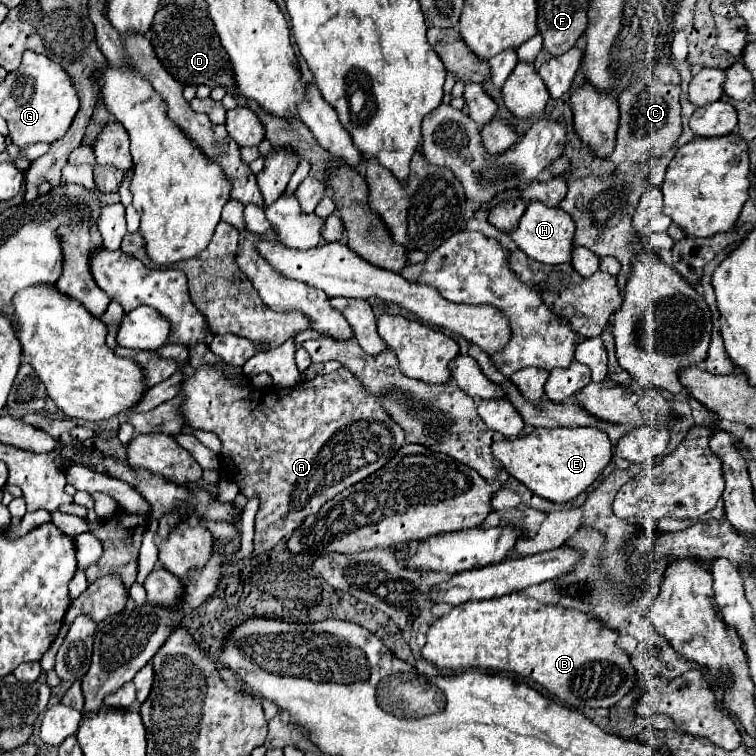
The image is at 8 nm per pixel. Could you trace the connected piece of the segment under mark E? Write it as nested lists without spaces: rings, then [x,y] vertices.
[[[532,428],[532,432],[528,436],[520,436],[520,438],[504,438],[500,442],[492,444],[492,454],[496,460],[502,462],[504,470],[514,476],[516,480],[520,480],[522,484],[526,484],[534,494],[552,500],[552,502],[568,502],[572,498],[576,498],[582,490],[586,490],[602,472],[602,468],[610,462],[612,458],[612,442],[608,438],[606,432],[598,430],[598,428]]]

